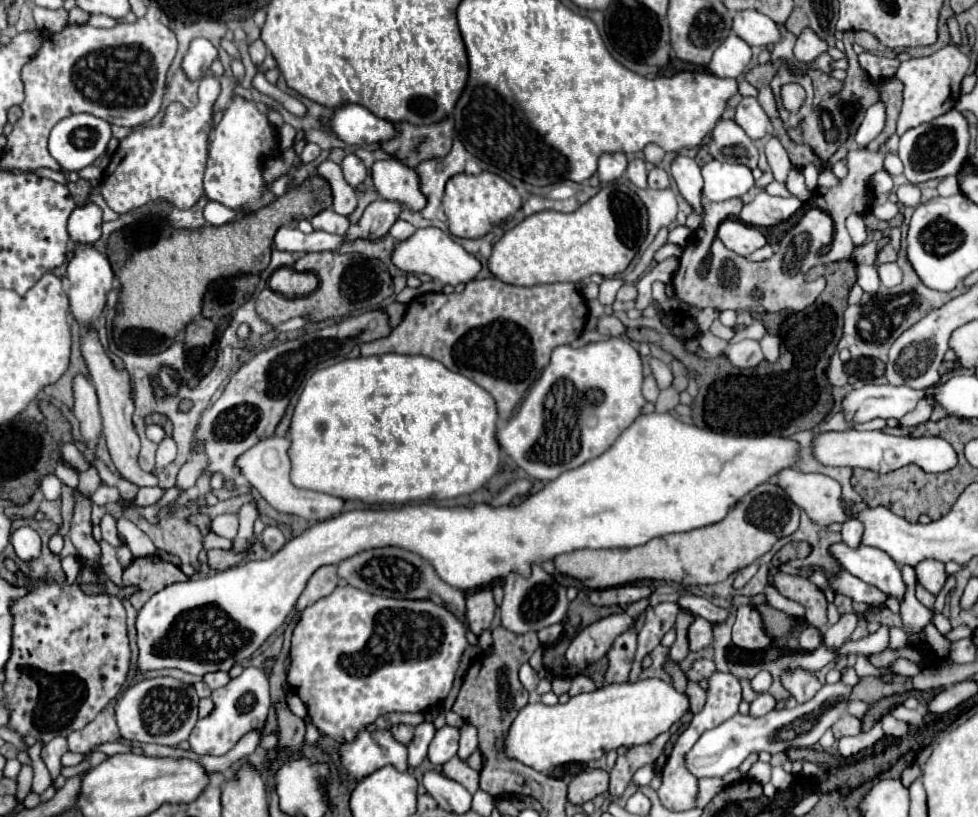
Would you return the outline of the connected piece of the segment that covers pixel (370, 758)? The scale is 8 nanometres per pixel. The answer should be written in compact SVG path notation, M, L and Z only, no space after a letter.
M361 730L353 742L341 740L339 760L347 772L347 780L359 782L387 764L405 772L407 746L397 742L389 730Z

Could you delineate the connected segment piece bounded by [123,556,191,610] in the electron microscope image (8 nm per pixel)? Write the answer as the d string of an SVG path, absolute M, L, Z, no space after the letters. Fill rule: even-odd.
M159 556L135 558L123 570L123 584L139 586L139 590L129 598L129 602L135 606L135 610L141 610L145 606L145 602L161 588L165 588L173 582L185 582L187 578L191 578L191 576L183 574L175 564L165 562Z

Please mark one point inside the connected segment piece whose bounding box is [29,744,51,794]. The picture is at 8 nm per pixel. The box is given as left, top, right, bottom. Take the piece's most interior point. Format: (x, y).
(42, 779)

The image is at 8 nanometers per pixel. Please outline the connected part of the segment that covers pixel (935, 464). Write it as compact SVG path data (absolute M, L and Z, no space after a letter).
M881 430L859 432L821 432L813 436L813 456L823 466L849 466L849 468L867 468L875 472L891 472L907 464L917 464L927 472L945 472L951 470L957 462L957 454L951 444L943 438L901 438L889 436Z

